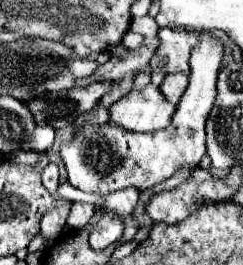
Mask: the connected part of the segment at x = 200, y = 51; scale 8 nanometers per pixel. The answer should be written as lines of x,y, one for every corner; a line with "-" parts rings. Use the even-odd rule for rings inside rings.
203,35
191,53
189,87
177,105
173,121
167,129
155,133
131,133
119,125
105,123
97,131
77,131
73,139
61,145
61,159
75,189
109,195
133,185
135,189
151,189
169,179
177,169
199,165
205,155
205,121
215,99
215,81
223,61
223,43
217,35

